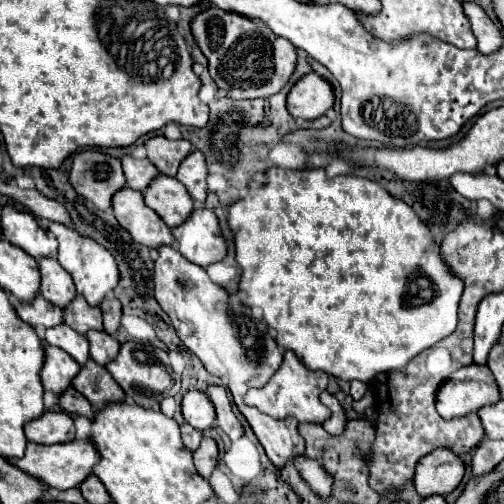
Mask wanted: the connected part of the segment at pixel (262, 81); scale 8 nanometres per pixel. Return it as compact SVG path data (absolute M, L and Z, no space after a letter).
M210 6L192 18L190 28L196 44L208 58L212 80L234 100L270 98L278 94L296 68L294 44L276 36L262 20L252 20L248 16Z

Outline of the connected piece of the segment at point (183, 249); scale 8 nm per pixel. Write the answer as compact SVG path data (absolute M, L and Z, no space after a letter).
M194 210L184 224L172 230L172 234L178 242L180 254L198 266L220 262L226 256L226 244L212 210Z

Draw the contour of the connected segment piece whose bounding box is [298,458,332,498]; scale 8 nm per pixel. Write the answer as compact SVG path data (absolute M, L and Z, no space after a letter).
M304 458L300 464L298 464L298 470L302 474L302 478L310 484L310 488L320 494L322 498L328 498L330 496L330 486L332 486L332 478L328 476L328 472L314 460L308 460Z

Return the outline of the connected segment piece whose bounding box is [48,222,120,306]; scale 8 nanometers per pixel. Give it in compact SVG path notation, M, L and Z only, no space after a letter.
M50 222L48 230L58 238L58 256L56 258L64 266L64 270L70 272L70 276L76 284L76 292L80 296L84 296L90 306L100 306L104 296L108 296L120 280L120 272L118 272L114 256L102 244L98 244L96 240L90 240L88 236L82 236L74 228L64 226L60 222Z

